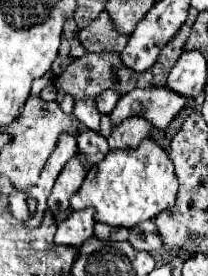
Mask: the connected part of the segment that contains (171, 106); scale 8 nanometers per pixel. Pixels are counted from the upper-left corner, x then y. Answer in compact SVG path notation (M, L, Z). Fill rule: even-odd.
M149 87L149 89L133 89L129 95L123 95L115 105L111 119L113 125L121 123L129 115L139 115L153 123L159 129L165 129L175 115L185 107L187 99L169 91L169 87Z

